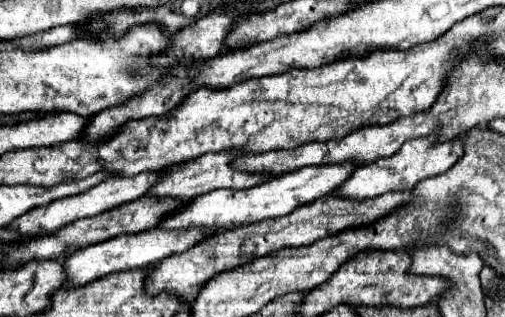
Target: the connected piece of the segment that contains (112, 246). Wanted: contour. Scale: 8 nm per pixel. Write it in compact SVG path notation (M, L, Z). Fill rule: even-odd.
M149 229L135 235L117 235L109 241L89 245L85 249L77 249L71 255L67 255L63 263L67 271L67 287L81 287L109 273L143 269L143 267L155 265L157 261L163 261L165 257L173 253L183 253L185 249L191 249L193 245L197 245L197 241L203 241L205 237L211 237L211 235L213 233L197 233L197 229L183 229L183 233L165 233L163 229Z

